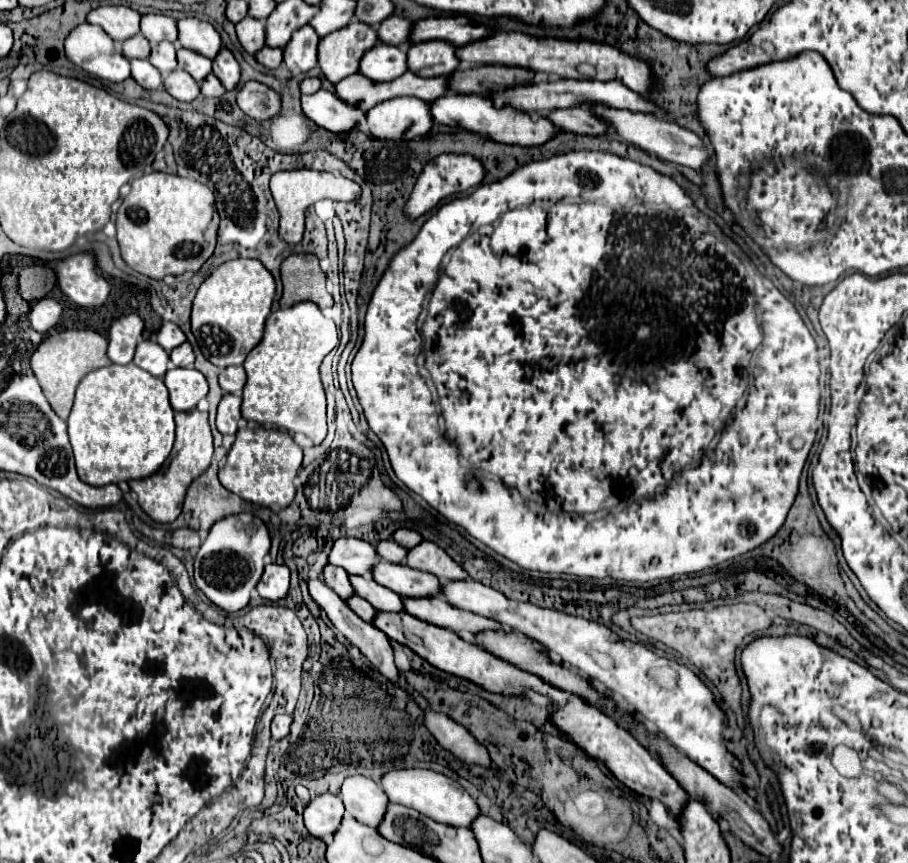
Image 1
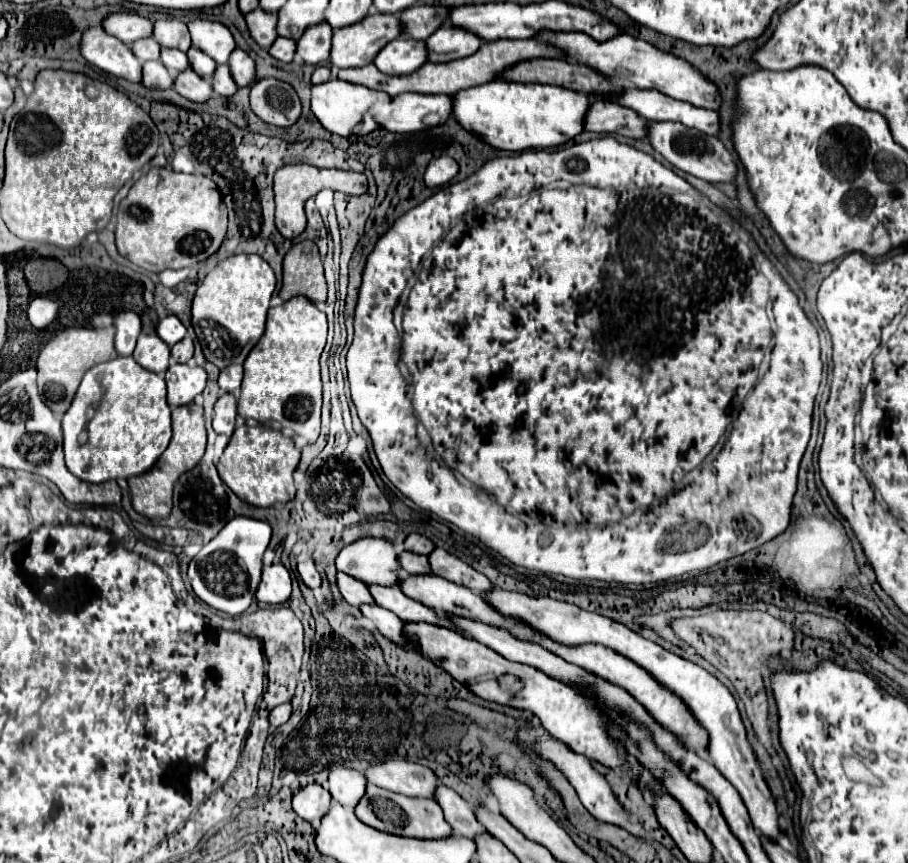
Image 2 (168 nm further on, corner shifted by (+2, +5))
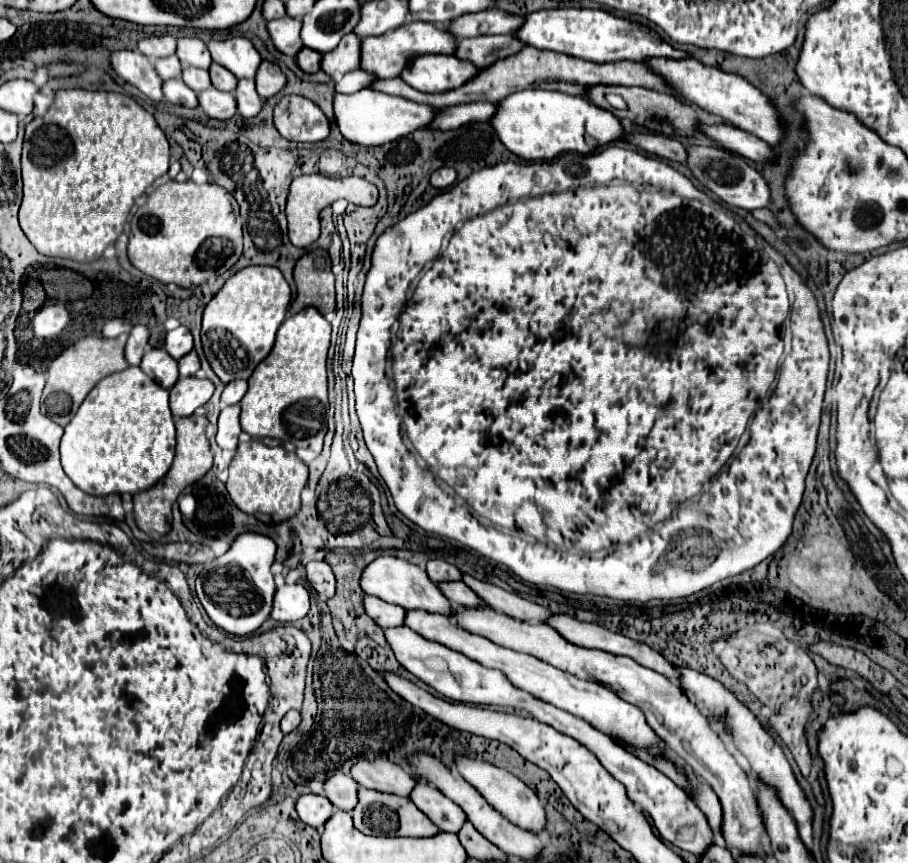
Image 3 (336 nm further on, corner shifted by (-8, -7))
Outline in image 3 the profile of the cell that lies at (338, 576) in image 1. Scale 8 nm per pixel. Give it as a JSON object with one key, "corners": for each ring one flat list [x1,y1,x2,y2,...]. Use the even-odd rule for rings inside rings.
{"corners":[[365,596,363,598,363,608,365,608,365,614,369,618,373,618,375,624,379,624,381,628,391,628,391,626,401,626,403,624,405,610,401,606,387,604,387,602,379,600,379,598]]}

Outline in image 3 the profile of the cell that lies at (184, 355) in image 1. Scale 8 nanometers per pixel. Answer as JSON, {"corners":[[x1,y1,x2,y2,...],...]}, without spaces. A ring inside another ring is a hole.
{"corners":[[191,350,191,354,185,354,181,360,179,360,179,374,185,378,185,376,195,376,195,372,201,368,199,364,199,356,195,350]]}

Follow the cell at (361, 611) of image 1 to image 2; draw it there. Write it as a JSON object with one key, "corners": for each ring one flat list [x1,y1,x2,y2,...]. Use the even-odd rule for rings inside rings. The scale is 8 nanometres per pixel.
{"corners":[[365,604,365,606,361,606,361,614,363,614,365,618,369,618,369,620,375,624,375,628,377,628,387,640,391,640,395,646,399,646,399,648,405,650,405,652,421,654,417,638,405,632,405,622,403,622,401,618,397,618,393,612,385,610,385,608,377,606,377,604,373,604,373,606,367,606,367,604]]}

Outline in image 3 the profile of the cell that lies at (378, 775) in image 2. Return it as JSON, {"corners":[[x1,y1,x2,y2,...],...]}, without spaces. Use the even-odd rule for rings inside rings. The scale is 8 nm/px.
{"corners":[[383,758,379,760,359,760,351,768,353,778,359,782,359,786,373,788,379,792,387,794,397,794,397,796,409,796,413,786,417,784,411,774,407,774,401,766,387,762]]}

